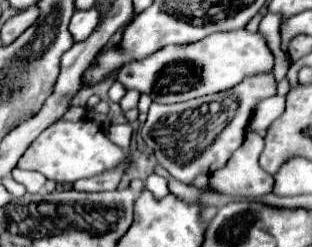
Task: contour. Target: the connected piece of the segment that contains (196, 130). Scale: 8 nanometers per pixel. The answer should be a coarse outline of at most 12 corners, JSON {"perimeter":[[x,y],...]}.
{"perimeter":[[272,73],[152,103],[142,139],[182,183],[222,169]]}

